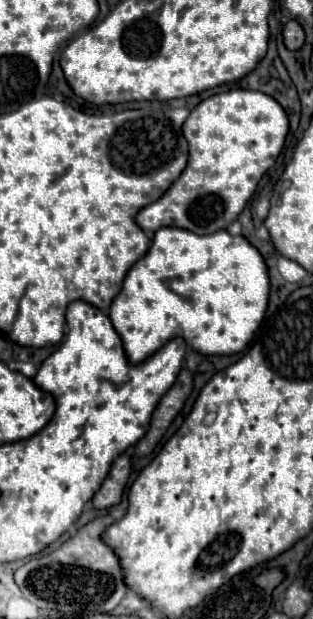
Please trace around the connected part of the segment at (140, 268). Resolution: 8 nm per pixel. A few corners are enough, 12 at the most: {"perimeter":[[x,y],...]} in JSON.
{"perimeter":[[160,228],[108,316],[130,364],[242,352],[268,268],[244,236]]}

